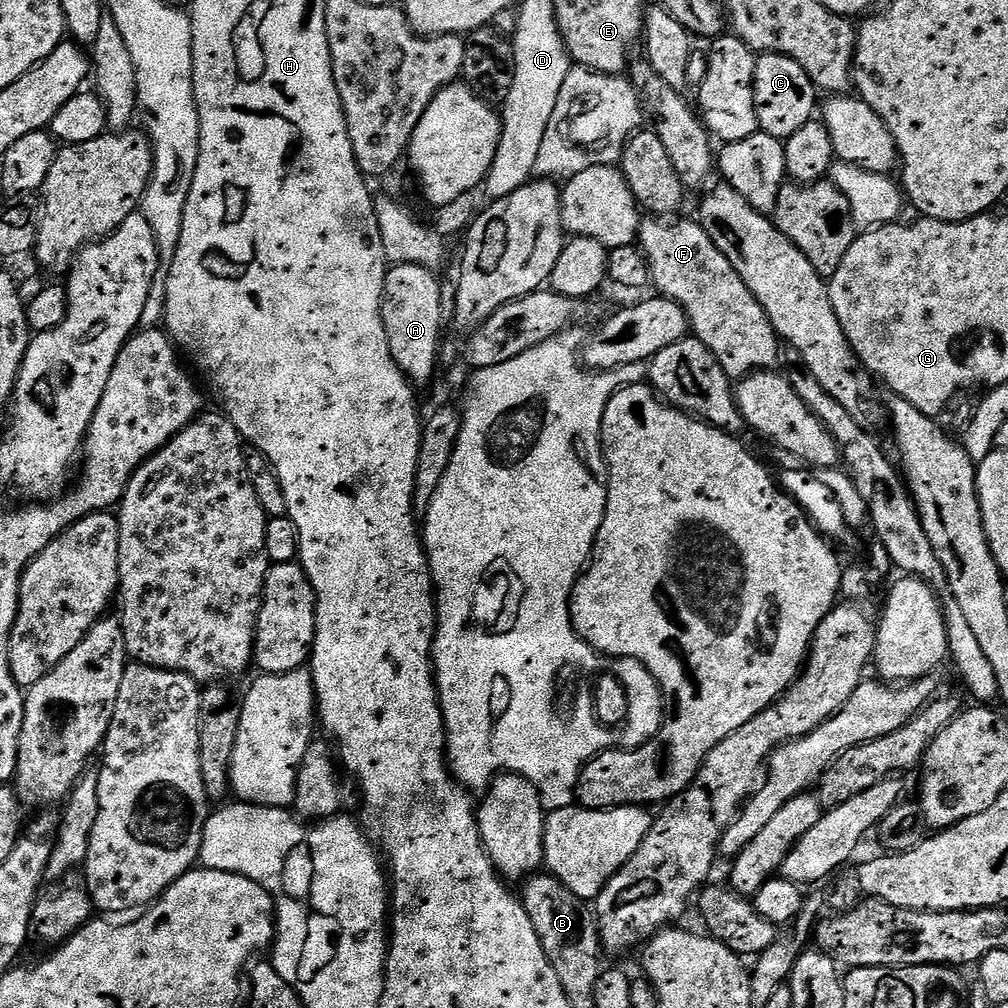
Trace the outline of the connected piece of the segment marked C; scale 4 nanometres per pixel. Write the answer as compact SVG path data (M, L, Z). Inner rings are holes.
M773 52L757 55L756 69L754 70L754 106L758 114L760 131L770 134L770 138L788 140L802 126L806 126L817 115L818 89L815 82L798 66L792 56L783 56Z

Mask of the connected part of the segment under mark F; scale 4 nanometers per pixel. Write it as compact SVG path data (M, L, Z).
M644 218L640 222L640 234L638 237L638 247L648 259L648 265L652 271L651 287L657 288L657 293L663 294L667 299L673 300L678 306L682 306L682 310L688 316L688 326L693 337L700 339L713 352L714 358L721 364L722 370L728 375L732 382L739 382L745 376L750 376L754 372L763 372L772 370L777 367L776 363L780 360L780 348L782 349L782 341L776 335L774 326L769 322L766 310L762 310L762 306L758 302L758 298L754 298L754 294L750 294L750 290L746 286L746 282L742 282L742 278L738 274L738 270L734 270L734 266L730 266L730 262L726 258L726 254L722 254L722 250L718 250L714 246L714 242L706 234L704 227L695 219L680 220L672 218Z

